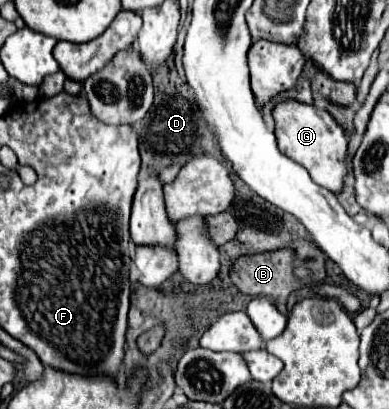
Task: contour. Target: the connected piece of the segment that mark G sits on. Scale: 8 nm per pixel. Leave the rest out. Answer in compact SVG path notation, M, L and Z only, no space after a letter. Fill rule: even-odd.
M281 100L273 108L275 120L275 136L283 154L291 160L297 160L307 168L311 180L331 192L339 192L343 188L343 176L347 174L347 136L345 130L337 124L333 116L323 106L303 104L299 100Z

